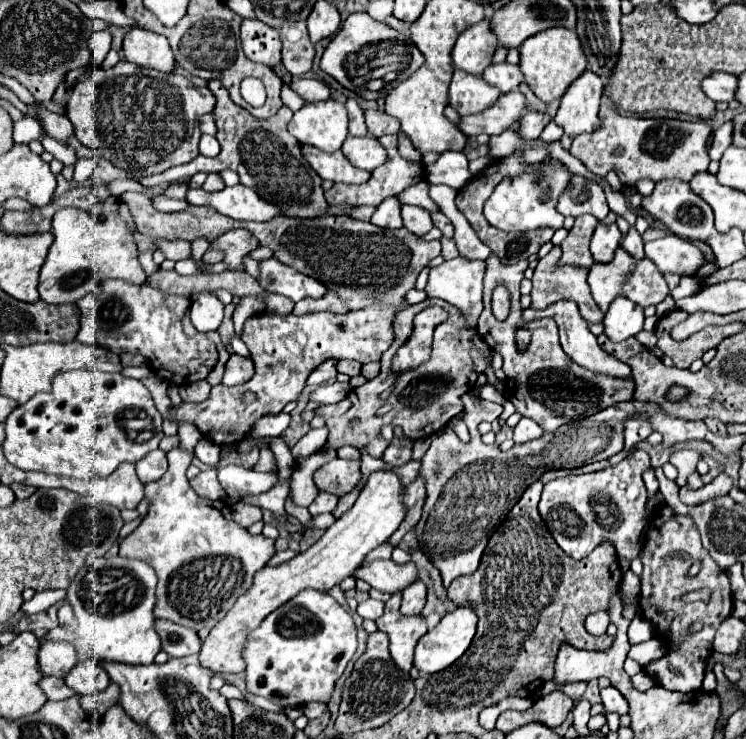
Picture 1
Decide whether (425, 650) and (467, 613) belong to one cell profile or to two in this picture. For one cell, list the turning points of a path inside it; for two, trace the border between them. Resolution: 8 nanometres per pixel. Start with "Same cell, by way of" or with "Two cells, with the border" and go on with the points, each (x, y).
Same cell, by way of (439, 652)

